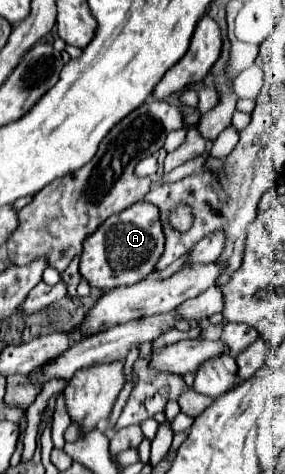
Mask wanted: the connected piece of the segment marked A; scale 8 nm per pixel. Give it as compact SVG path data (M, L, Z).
M141 201L109 217L107 223L99 225L99 229L83 241L79 271L89 281L91 287L101 291L133 285L153 273L159 253L163 253L163 243L165 239L163 239L157 207Z

